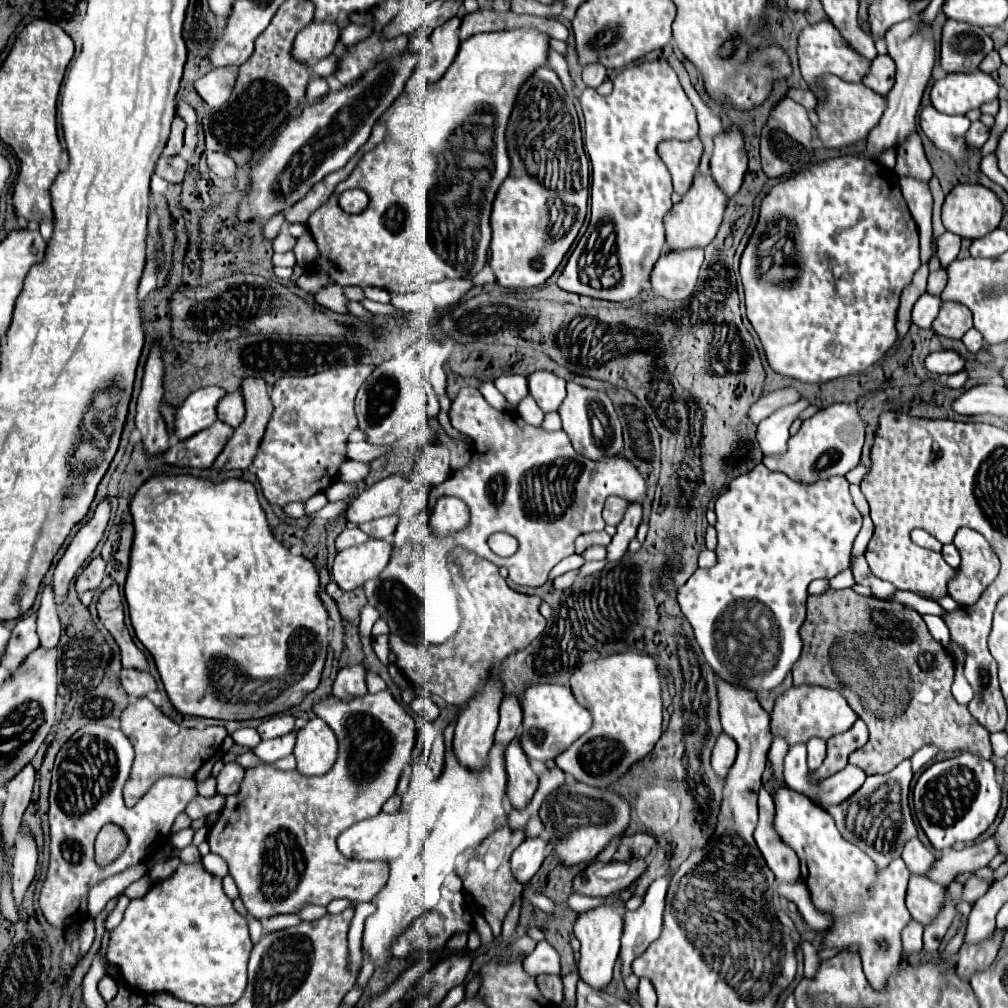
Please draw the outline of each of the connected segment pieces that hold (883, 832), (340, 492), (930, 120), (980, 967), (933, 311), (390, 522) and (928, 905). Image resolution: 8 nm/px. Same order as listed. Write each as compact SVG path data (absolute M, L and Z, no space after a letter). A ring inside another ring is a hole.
M903 761L893 771L885 775L871 775L861 789L857 789L849 799L845 799L841 805L829 805L825 811L835 819L837 829L841 835L857 843L861 851L871 855L871 859L885 867L895 857L903 853L903 847L909 839L917 837L917 827L909 811L909 783L911 783L911 765L909 761Z
M337 481L333 483L333 487L329 487L329 491L325 493L329 501L337 501L337 499L345 499L353 493L353 483L343 483L343 481Z
M933 105L923 107L919 115L919 125L923 133L943 151L947 151L955 161L965 159L967 147L963 135L967 133L971 121L961 115L945 115L937 111ZM961 137L961 141L959 141Z
M991 935L985 939L985 943L977 943L975 947L961 947L959 951L959 963L957 963L957 975L965 981L969 981L975 973L985 971L997 957L1001 945L1001 937Z
M925 293L919 297L919 301L915 303L913 307L913 323L927 329L931 327L931 323L935 321L939 309L941 309L941 297L937 295L931 295L931 293Z
M389 515L389 517L381 517L377 521L367 521L367 523L359 525L359 529L373 539L391 539L393 533L395 533L397 523L399 523L399 517Z
M911 875L907 889L907 909L913 915L913 919L919 921L923 927L931 925L931 921L939 915L945 899L947 899L947 887L931 879Z

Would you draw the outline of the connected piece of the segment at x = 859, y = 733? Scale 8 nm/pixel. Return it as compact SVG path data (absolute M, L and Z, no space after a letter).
M857 719L851 729L847 729L841 735L835 735L827 741L827 759L823 761L821 771L809 773L811 781L813 783L823 781L827 777L835 775L837 771L841 771L847 765L847 757L853 751L857 751L859 747L863 747L865 743L867 743L867 725L861 719Z

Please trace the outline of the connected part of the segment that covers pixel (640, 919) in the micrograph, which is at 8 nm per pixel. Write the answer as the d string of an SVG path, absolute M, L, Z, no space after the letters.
M661 877L651 883L647 895L637 911L625 913L625 931L621 941L621 975L629 977L633 973L631 965L637 957L641 957L647 947L661 935L663 931L663 907L667 893L669 877Z

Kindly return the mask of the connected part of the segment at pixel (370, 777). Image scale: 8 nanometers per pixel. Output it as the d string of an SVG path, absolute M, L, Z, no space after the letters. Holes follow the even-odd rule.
M381 691L377 695L371 695L367 693L365 697L361 699L355 699L353 703L337 703L333 697L327 697L325 701L317 703L315 705L315 713L317 717L321 717L331 729L333 733L337 735L337 741L339 741L339 751L337 751L337 761L333 765L333 769L321 777L305 777L301 775L299 771L281 771L281 769L275 769L275 767L269 767L269 765L257 765L253 769L247 769L245 773L245 779L241 783L241 789L235 793L235 795L229 795L227 797L227 803L225 803L225 809L221 811L219 819L211 825L209 829L209 835L207 835L207 843L211 845L211 853L223 857L229 865L229 875L235 879L237 883L237 889L239 889L239 895L241 895L241 901L245 903L249 915L257 917L257 919L263 919L265 915L277 915L277 913L295 913L301 905L305 903L317 903L317 905L327 905L329 901L333 899L339 899L339 897L345 897L353 903L359 903L359 901L371 901L379 891L381 887L385 885L387 877L389 877L389 865L385 861L371 861L371 863L361 863L361 861L353 861L353 859L343 859L343 855L337 851L337 845L335 845L335 839L341 831L345 831L349 825L357 823L357 821L363 821L367 817L375 817L383 803L395 793L397 789L397 781L399 781L399 775L403 771L403 767L413 759L413 747L415 747L415 737L417 737L417 731L415 731L415 723L413 723L413 717L395 701L395 697L391 695L391 691ZM307 823L311 823L319 835L317 835L317 841L315 845L311 843L311 839L307 837Z

